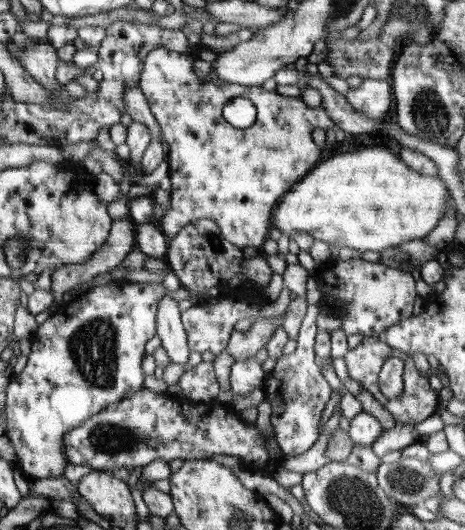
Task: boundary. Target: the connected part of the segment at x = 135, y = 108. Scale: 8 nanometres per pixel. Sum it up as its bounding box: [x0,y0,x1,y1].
[124,85,162,141]

